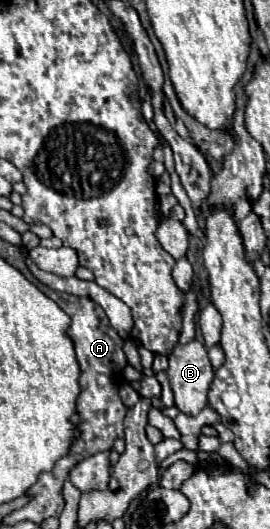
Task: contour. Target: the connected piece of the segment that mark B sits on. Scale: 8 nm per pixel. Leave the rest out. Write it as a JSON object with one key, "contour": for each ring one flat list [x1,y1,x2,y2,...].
{"contour":[[191,340,185,346,177,344,169,354,167,376,179,412,195,416,207,406,207,390,213,380,213,366,207,358,205,344,197,340]]}

